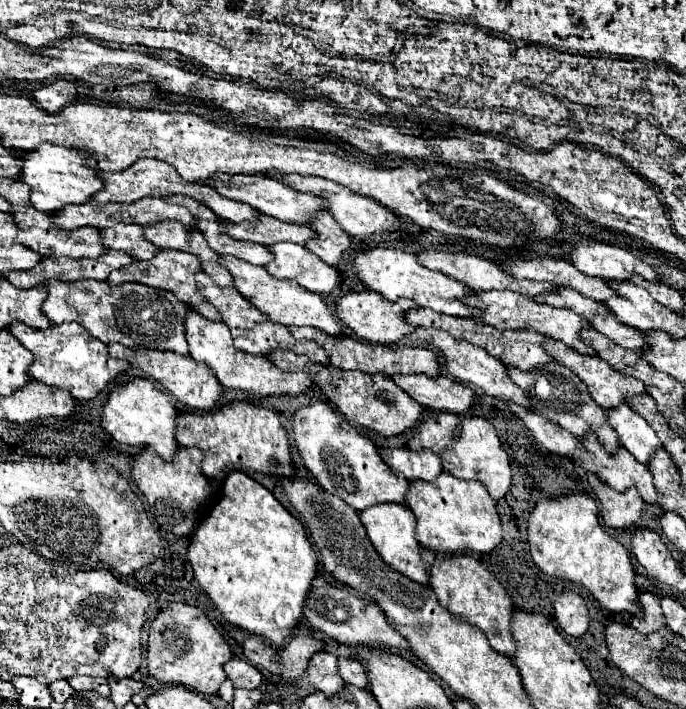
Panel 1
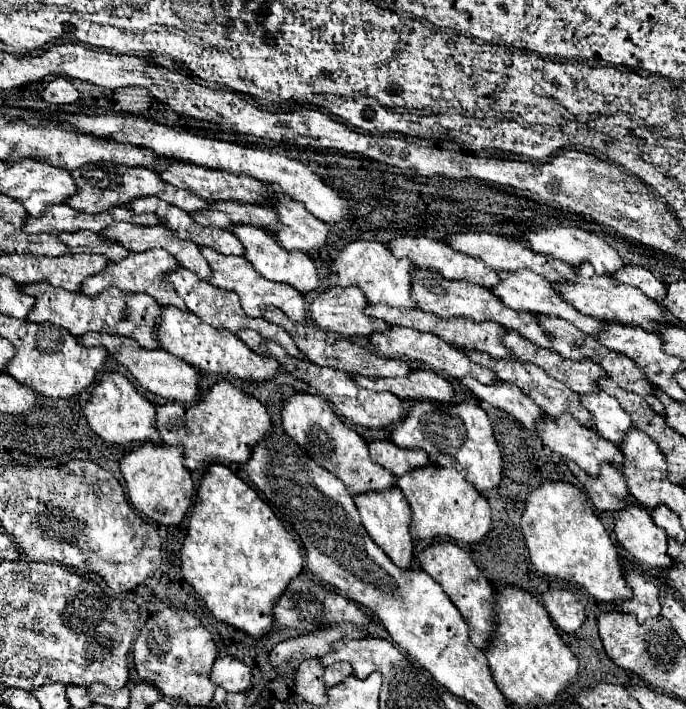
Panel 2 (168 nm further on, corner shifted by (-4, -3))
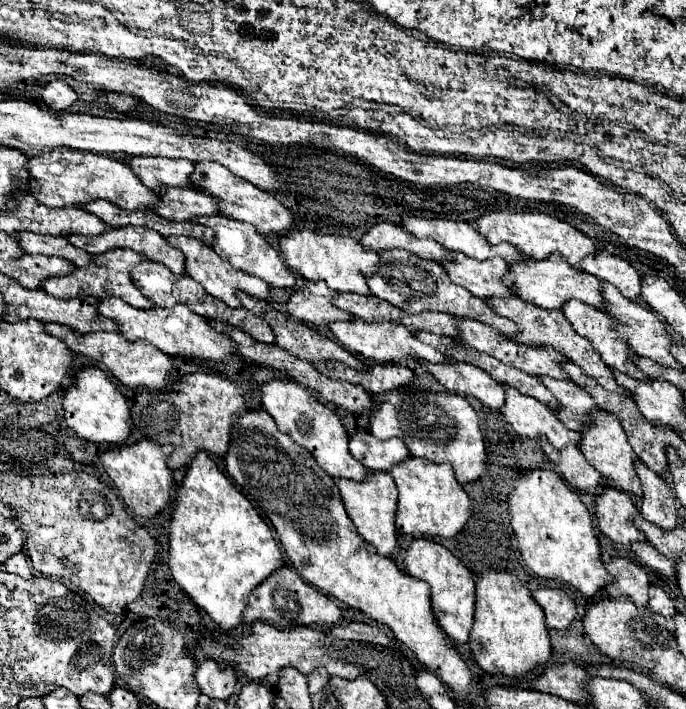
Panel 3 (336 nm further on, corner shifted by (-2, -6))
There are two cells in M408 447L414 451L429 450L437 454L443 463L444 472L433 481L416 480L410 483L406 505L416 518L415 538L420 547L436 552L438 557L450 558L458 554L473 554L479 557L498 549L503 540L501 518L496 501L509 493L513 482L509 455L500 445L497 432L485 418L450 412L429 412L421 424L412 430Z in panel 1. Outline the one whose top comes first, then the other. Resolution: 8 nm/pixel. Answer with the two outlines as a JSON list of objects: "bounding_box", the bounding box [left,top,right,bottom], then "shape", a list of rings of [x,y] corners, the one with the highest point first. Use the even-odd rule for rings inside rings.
[{"bounding_box":[408,412,513,501],"shape":[[[429,412],[421,424],[412,430],[408,447],[414,451],[429,450],[437,454],[444,471],[461,480],[477,480],[484,484],[494,501],[509,493],[513,482],[509,455],[500,445],[497,432],[485,418],[450,412]]]},{"bounding_box":[406,471,503,557],"shape":[[[444,471],[433,481],[412,481],[406,505],[416,518],[415,538],[420,547],[433,550],[438,557],[464,553],[477,557],[487,555],[498,549],[503,540],[496,501],[477,480],[461,480]]]}]

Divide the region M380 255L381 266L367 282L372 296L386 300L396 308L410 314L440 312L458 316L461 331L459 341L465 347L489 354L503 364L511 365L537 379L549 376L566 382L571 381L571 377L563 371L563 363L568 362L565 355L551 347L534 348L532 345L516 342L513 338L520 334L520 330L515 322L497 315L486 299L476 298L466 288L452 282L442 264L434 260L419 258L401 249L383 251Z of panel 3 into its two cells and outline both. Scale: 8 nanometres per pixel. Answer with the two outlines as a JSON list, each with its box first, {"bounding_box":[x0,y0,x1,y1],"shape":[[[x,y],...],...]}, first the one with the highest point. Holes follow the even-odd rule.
[{"bounding_box":[367,249,520,338],"shape":[[[401,249],[383,251],[380,255],[381,266],[367,282],[372,296],[386,300],[396,308],[410,314],[447,313],[458,316],[460,319],[478,320],[479,323],[489,324],[507,337],[514,338],[520,334],[519,327],[515,322],[497,315],[486,299],[476,298],[466,288],[452,282],[442,264],[434,260],[419,258],[419,256]]]},{"bounding_box":[459,318,571,382],"shape":[[[462,318],[459,320],[459,329],[461,331],[459,341],[465,347],[489,354],[489,356],[497,358],[503,364],[511,365],[513,368],[521,372],[526,372],[537,379],[542,376],[549,376],[550,378],[566,382],[571,381],[571,377],[568,377],[567,372],[563,371],[563,363],[568,362],[568,358],[551,347],[534,348],[532,345],[521,344],[520,342],[516,342],[512,337],[505,336],[505,334],[499,332],[499,330],[496,330],[489,324],[479,323],[478,320]]]}]

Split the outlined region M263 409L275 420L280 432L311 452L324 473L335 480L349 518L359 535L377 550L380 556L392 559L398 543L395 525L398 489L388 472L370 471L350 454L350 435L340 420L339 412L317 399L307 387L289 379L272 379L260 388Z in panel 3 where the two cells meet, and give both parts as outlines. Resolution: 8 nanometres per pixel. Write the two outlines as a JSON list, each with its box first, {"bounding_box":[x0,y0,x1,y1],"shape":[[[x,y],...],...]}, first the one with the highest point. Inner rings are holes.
[{"bounding_box":[260,378,372,482],"shape":[[[286,378],[272,379],[261,386],[260,395],[263,409],[273,417],[279,431],[291,436],[296,444],[309,450],[324,473],[331,478],[334,480],[346,478],[359,482],[372,474],[372,471],[363,467],[363,464],[350,454],[350,435],[341,423],[339,412],[320,402],[318,396],[307,387]]]},{"bounding_box":[335,471,398,559],"shape":[[[372,471],[366,480],[356,482],[340,478],[335,480],[341,499],[349,518],[354,522],[359,535],[377,550],[380,556],[392,559],[398,543],[398,531],[395,525],[398,506],[398,489],[388,472]]]}]

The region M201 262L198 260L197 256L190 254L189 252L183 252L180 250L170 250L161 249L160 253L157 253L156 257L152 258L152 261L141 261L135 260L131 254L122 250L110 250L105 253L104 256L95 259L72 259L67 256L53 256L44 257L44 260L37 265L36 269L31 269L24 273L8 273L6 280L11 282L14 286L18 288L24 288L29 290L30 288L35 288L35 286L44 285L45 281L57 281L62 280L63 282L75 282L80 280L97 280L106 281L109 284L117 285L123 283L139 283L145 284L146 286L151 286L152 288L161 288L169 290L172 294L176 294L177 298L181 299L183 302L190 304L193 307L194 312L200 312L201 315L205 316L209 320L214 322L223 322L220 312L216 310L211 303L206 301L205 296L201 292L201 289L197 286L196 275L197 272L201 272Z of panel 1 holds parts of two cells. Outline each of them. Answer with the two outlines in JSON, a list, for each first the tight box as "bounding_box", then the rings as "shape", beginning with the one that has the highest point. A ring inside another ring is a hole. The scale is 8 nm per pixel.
[{"bounding_box":[6,249,135,290],"shape":[[[108,249],[108,253],[105,253],[104,256],[95,259],[72,259],[67,256],[44,257],[44,260],[40,262],[40,265],[37,265],[36,269],[31,269],[24,273],[8,273],[6,280],[14,286],[24,288],[25,290],[44,285],[45,281],[62,280],[63,282],[75,282],[86,279],[106,281],[113,270],[120,270],[123,266],[130,266],[133,261],[135,259],[128,252],[110,249]]]},{"bounding_box":[106,249,223,322],"shape":[[[161,249],[160,253],[157,253],[157,256],[152,258],[152,261],[135,260],[130,266],[123,266],[120,270],[113,270],[106,282],[113,285],[139,283],[152,288],[169,290],[172,294],[176,294],[177,298],[190,304],[194,312],[198,311],[205,318],[214,322],[223,322],[220,312],[206,301],[201,289],[197,286],[196,275],[197,272],[201,271],[201,262],[194,254],[180,250]]]}]

